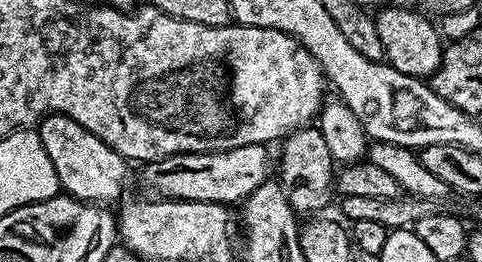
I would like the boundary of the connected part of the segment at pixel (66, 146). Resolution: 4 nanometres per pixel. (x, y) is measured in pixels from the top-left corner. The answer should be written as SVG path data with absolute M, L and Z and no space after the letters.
M48 113L40 118L37 124L37 134L39 140L45 145L45 153L49 153L49 157L57 169L59 182L66 194L74 195L77 199L96 205L107 205L110 204L110 199L122 193L123 182L127 179L128 160L124 159L122 155L118 155L109 145L105 145L105 141L101 141L96 135L89 133L89 129L77 125L77 121L70 119L68 115Z

